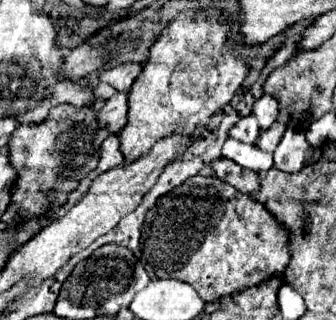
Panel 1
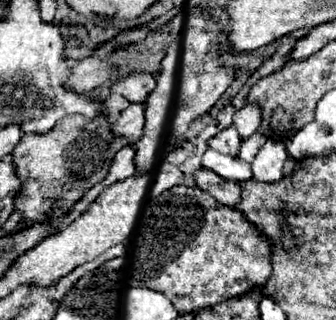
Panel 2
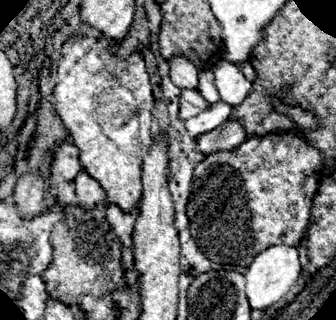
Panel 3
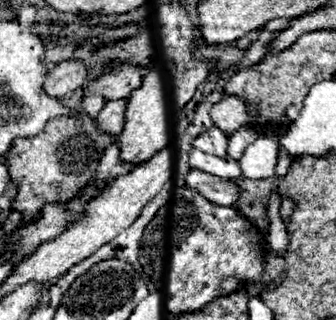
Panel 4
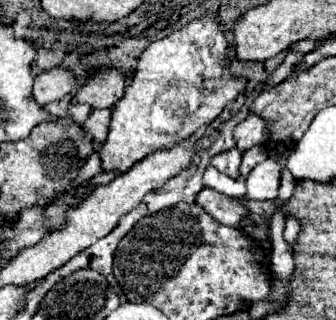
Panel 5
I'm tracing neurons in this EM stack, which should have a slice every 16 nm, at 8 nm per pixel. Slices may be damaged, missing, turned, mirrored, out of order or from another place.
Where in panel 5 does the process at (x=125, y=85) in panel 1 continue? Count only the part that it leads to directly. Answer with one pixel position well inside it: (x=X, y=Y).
(x=107, y=87)

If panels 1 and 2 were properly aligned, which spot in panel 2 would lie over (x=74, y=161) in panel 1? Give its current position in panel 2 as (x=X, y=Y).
(x=81, y=173)

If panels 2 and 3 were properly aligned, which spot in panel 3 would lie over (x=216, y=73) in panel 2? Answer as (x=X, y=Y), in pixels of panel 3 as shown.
(x=128, y=70)

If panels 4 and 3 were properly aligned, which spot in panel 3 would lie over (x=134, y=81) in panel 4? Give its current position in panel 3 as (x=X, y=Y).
(x=72, y=151)

